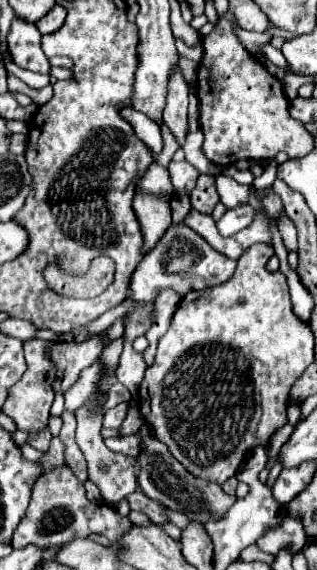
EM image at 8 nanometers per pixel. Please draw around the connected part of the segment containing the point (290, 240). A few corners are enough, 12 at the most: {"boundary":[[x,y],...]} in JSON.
{"boundary":[[281,217],[279,233],[285,249],[295,251],[297,231],[287,217]]}

